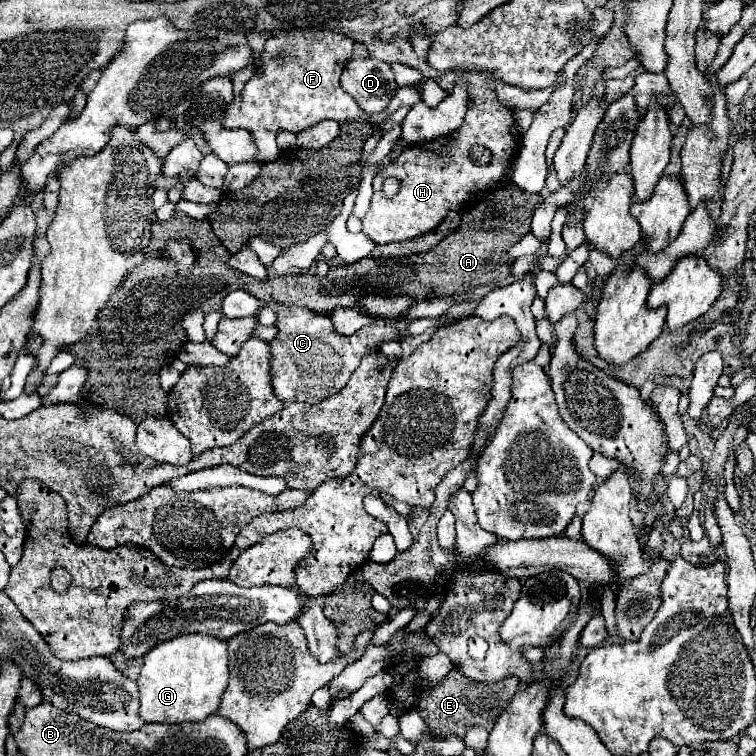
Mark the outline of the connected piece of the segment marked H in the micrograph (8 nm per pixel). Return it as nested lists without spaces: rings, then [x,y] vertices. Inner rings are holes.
[[[463,70],[459,72],[445,72],[439,76],[437,84],[451,94],[457,82],[467,84],[467,96],[471,106],[467,108],[463,124],[447,136],[439,136],[431,142],[413,144],[401,152],[377,178],[373,180],[373,198],[371,208],[363,216],[363,234],[367,234],[375,244],[389,244],[389,242],[403,242],[409,238],[417,238],[443,222],[447,212],[465,210],[473,204],[485,200],[491,192],[495,192],[503,178],[509,174],[521,146],[521,130],[513,120],[513,110],[499,102],[495,90],[489,86],[487,74],[479,70]],[[471,146],[483,146],[491,152],[491,160],[487,164],[475,164],[469,158]],[[397,178],[399,192],[393,198],[383,194],[383,180]]]

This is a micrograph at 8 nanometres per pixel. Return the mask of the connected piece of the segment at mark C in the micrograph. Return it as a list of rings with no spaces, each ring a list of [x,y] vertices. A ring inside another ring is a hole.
[[[277,304],[277,336],[269,342],[271,352],[271,386],[283,404],[307,402],[317,404],[335,396],[359,368],[361,358],[371,349],[380,349],[382,343],[399,340],[399,331],[384,324],[363,326],[351,336],[337,334],[331,318],[321,316],[309,308]]]

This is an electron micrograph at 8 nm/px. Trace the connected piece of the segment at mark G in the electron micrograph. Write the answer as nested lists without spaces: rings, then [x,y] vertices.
[[[183,634],[163,642],[145,654],[145,664],[137,680],[141,690],[141,718],[165,724],[201,722],[217,712],[227,680],[227,642],[207,634]]]

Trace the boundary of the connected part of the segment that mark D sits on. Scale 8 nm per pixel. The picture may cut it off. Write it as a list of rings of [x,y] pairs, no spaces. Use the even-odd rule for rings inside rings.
[[[375,58],[349,62],[341,74],[341,88],[357,100],[367,116],[383,112],[397,92],[391,66]]]

